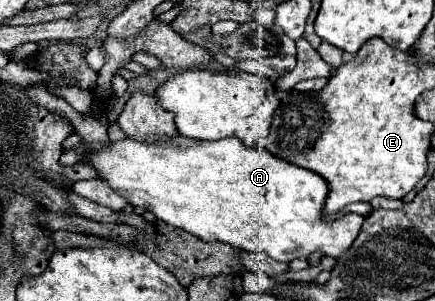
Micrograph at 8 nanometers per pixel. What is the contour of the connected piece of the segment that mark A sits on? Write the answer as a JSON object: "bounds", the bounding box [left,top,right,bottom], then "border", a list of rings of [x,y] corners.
{"bounds":[84,137,364,263],"border":[[[126,137],[110,143],[90,143],[84,155],[84,163],[96,169],[98,177],[118,191],[134,207],[144,207],[154,213],[156,219],[180,227],[206,241],[222,241],[242,251],[266,253],[276,261],[290,263],[292,259],[308,259],[310,253],[320,249],[324,255],[338,257],[358,237],[364,217],[358,213],[346,213],[334,221],[324,221],[322,207],[326,201],[326,181],[312,171],[286,163],[270,155],[262,147],[246,147],[240,139],[228,137],[220,141],[196,141],[188,137],[172,137],[164,141],[138,141]]]}

